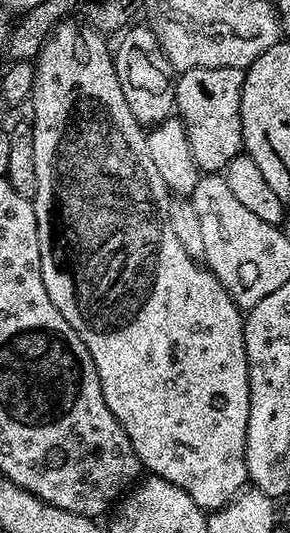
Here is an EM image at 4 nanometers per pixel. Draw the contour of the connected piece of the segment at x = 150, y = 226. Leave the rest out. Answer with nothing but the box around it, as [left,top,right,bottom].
[31,18,249,510]

